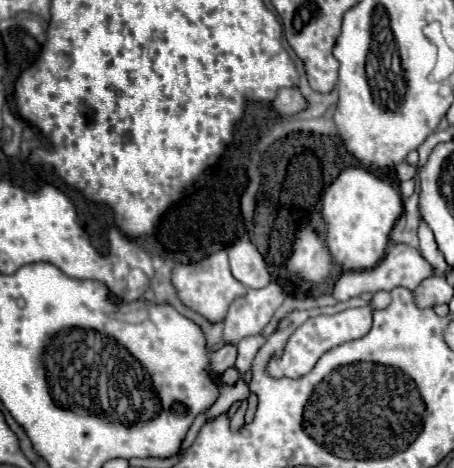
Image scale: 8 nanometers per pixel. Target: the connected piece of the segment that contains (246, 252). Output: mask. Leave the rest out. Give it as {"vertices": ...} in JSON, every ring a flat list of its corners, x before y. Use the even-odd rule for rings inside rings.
{"vertices":[[248,237,236,241,228,247,230,271,248,289,262,289,270,283,270,273,266,269,264,257,250,243]]}

